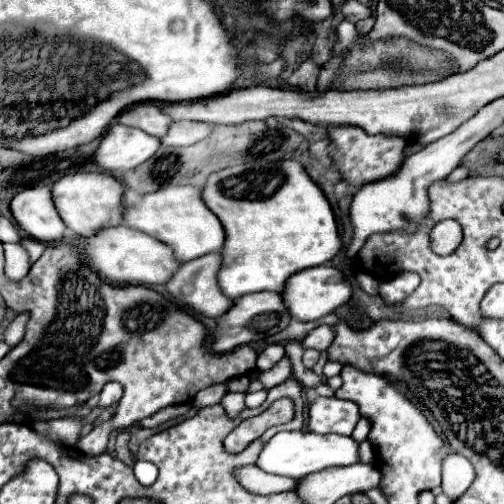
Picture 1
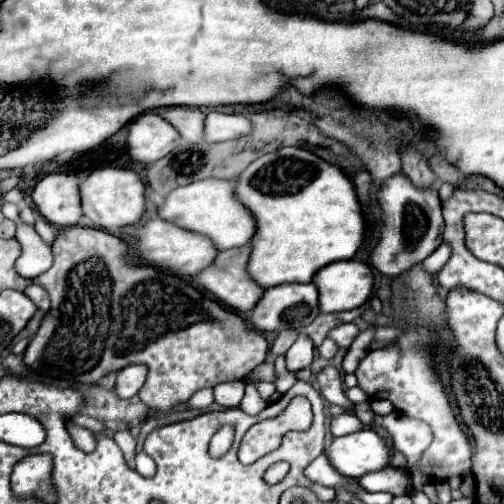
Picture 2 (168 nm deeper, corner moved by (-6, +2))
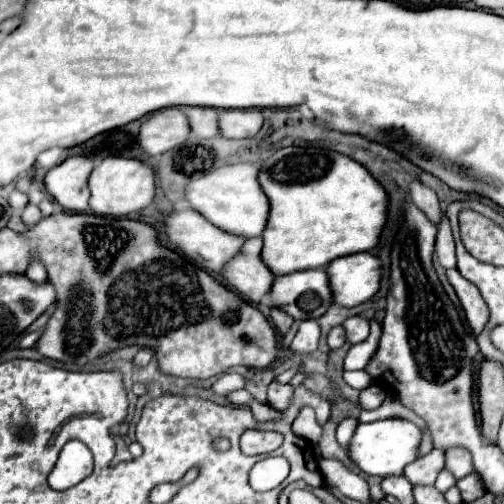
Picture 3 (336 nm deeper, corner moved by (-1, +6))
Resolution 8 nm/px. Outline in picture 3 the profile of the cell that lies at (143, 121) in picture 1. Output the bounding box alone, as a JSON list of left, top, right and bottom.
[183,108,219,138]

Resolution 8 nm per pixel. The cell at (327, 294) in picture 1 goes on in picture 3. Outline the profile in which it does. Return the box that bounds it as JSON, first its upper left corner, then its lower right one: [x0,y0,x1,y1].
[327,252,383,308]

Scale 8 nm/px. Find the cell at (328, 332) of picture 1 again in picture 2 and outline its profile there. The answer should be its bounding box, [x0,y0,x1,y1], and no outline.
[328,324,360,348]

